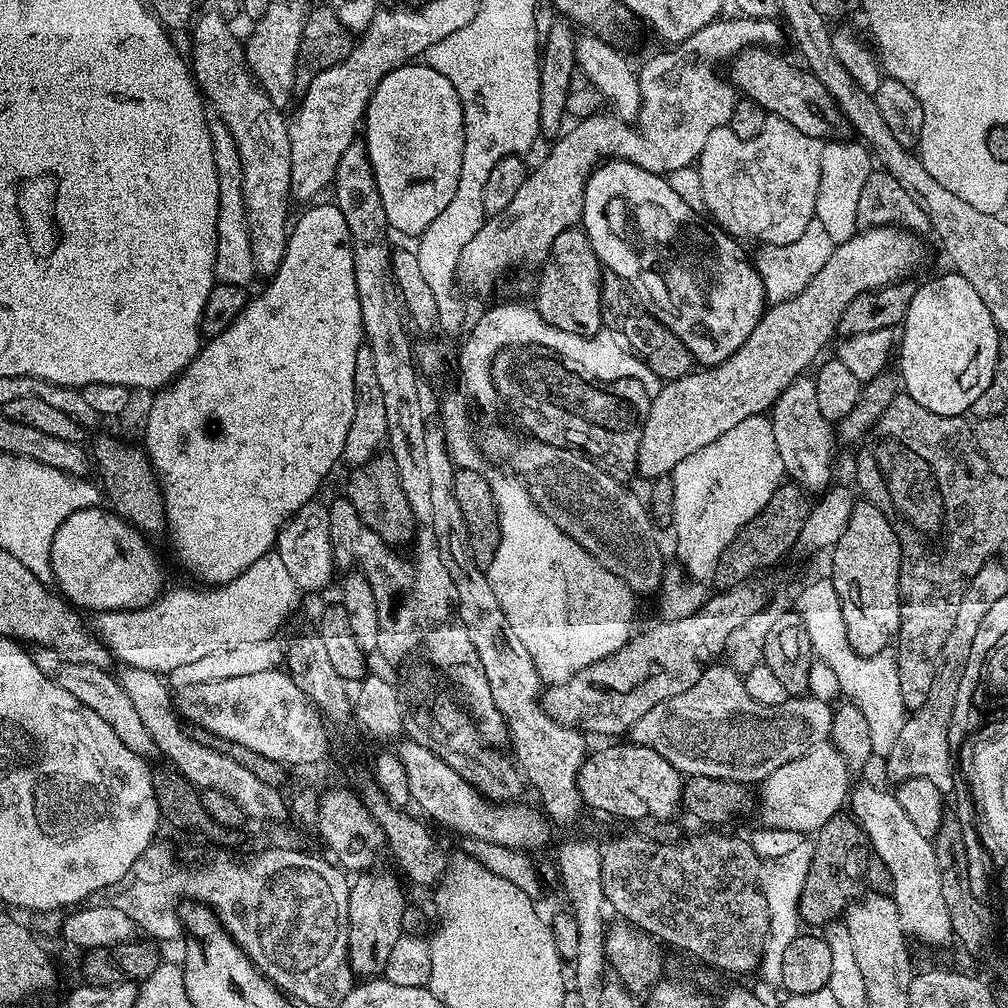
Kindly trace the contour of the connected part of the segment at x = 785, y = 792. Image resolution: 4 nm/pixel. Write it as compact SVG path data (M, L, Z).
M831 741L819 743L802 754L801 758L780 766L761 781L758 790L759 823L765 828L780 829L784 834L812 834L819 831L843 809L841 806L843 802L845 805L852 784L849 775L848 764Z

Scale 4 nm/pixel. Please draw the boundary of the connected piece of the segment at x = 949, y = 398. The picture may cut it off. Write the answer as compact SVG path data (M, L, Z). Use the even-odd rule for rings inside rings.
M948 270L945 276L936 276L924 285L921 283L910 302L910 310L906 310L898 336L898 371L903 391L914 398L918 406L934 410L934 414L964 416L971 409L974 398L978 398L986 386L990 386L1001 343L1002 337L990 310L986 310L986 302L978 298L978 290L974 290L974 286L970 286L970 282L966 282L959 272Z

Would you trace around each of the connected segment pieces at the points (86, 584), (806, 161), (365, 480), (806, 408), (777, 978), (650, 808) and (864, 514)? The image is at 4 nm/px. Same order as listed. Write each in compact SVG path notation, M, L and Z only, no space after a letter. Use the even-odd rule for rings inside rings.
M107 507L83 508L70 514L70 518L66 518L66 522L62 522L62 526L58 528L58 534L54 534L54 542L50 546L52 580L55 587L69 605L80 610L89 608L92 614L130 612L146 607L161 595L165 585L163 586L164 572L156 565L156 556L148 549L144 540L147 540L145 533L139 531L135 524L117 516Z
M770 118L762 134L749 140L738 138L738 134L726 126L716 128L706 146L702 146L698 161L704 208L716 219L715 223L728 235L735 236L737 241L757 240L760 246L797 241L815 217L815 198L818 197L819 179L822 178L823 148L824 144L817 137L802 134L802 130L779 118Z
M381 451L379 454L373 456L371 460L367 460L365 464L359 464L356 468L351 469L347 474L349 476L346 495L354 506L356 513L359 514L360 520L363 521L370 530L374 530L380 535L380 539L385 545L396 546L392 544L404 543L406 543L406 546L411 545L416 534L418 521L410 506L410 502L406 498L406 490L402 490L402 486L400 485L398 466L394 462L391 451Z
M811 375L800 376L786 388L770 409L774 440L784 463L785 473L809 494L820 494L833 483L832 480L832 428L822 418L818 406L816 382Z
M797 839L793 849L786 854L779 854L763 865L760 873L760 885L766 898L766 906L770 910L770 930L766 934L762 958L758 969L761 979L775 986L781 985L783 955L790 947L790 942L801 935L800 899L802 888L806 886L806 874L810 874L810 862L814 858L814 843L811 839Z
M612 742L609 748L600 748L596 753L585 755L582 766L578 770L576 785L581 801L588 804L596 812L609 812L612 816L621 816L628 820L631 816L672 816L681 811L682 790L684 789L685 777L658 750L650 750L650 746L627 742Z
M856 503L830 556L830 577L841 601L849 646L862 657L885 651L900 634L900 540L890 517L878 506Z

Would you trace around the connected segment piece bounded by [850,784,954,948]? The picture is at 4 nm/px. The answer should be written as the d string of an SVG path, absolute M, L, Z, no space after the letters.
M864 784L861 788L853 787L850 792L850 806L851 804L851 815L860 823L860 829L868 835L871 851L876 851L877 858L888 867L888 876L892 879L890 895L898 906L898 914L905 933L913 941L921 940L932 948L940 948L948 943L951 945L954 937L950 926L950 914L946 911L946 902L942 895L942 874L938 874L935 843L914 827L914 822L910 822L906 810L898 806L898 798L889 789L887 792L886 789L875 788L872 784Z

